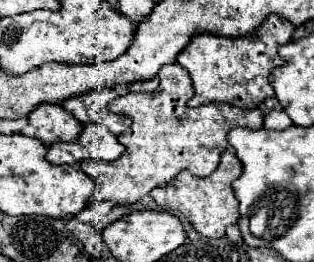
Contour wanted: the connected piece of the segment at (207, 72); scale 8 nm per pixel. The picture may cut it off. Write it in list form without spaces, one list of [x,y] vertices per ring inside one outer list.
[[[269,16],[255,32],[241,38],[223,38],[215,34],[195,34],[191,42],[177,56],[177,62],[189,72],[195,96],[189,106],[203,106],[211,102],[235,102],[239,108],[257,108],[265,98],[273,96],[269,74],[277,64],[283,64],[277,54],[279,44],[287,44],[295,26],[281,16]]]

